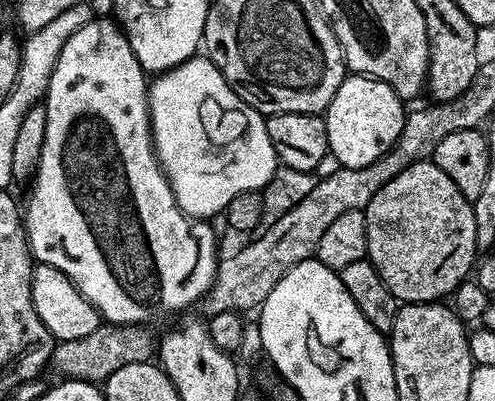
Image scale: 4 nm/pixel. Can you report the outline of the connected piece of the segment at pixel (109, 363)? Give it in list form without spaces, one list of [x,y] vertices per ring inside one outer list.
[[[102,323],[91,335],[83,339],[70,339],[59,342],[53,348],[50,362],[51,372],[61,373],[59,376],[74,381],[90,381],[102,383],[118,367],[126,363],[142,363],[152,361],[154,357],[154,337],[144,330],[143,324],[109,325]]]

